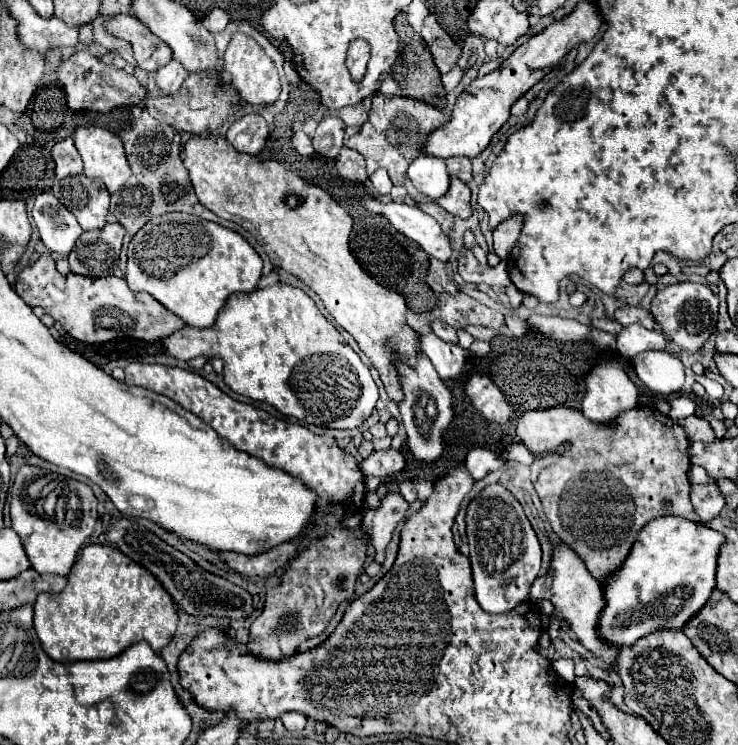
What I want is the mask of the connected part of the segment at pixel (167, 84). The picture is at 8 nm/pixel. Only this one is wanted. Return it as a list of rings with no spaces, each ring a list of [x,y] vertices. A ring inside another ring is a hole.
[[[171,59],[167,65],[159,67],[155,81],[157,81],[159,89],[163,89],[165,93],[175,93],[181,87],[181,83],[185,81],[185,77],[187,77],[187,71],[177,61]]]

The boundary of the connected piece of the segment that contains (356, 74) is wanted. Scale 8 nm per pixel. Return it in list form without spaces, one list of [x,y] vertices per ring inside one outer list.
[[[364,39],[352,41],[347,50],[346,65],[355,81],[363,77],[369,59],[370,45]]]

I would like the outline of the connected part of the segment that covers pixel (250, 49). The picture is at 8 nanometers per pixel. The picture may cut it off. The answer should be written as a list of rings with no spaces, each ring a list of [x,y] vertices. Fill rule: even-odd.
[[[235,33],[225,55],[223,55],[223,69],[231,75],[231,83],[233,87],[239,91],[241,99],[245,99],[251,105],[267,105],[273,103],[279,93],[281,93],[281,83],[279,83],[279,75],[275,69],[275,63],[271,57],[265,55],[263,47],[249,35],[245,33]]]

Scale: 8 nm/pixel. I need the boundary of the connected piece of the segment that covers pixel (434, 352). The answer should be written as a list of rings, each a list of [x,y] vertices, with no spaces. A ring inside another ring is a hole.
[[[433,333],[421,335],[421,351],[431,359],[441,379],[455,379],[461,375],[467,361],[467,351],[459,345],[447,343]]]

